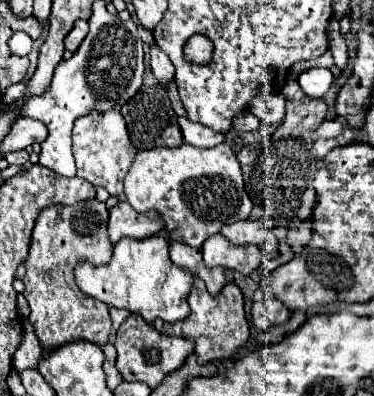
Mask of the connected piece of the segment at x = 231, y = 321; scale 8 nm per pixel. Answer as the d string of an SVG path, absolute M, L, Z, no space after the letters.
M195 277L193 289L191 289L191 315L177 323L165 323L161 319L155 319L155 329L167 335L179 335L185 339L195 341L195 355L199 363L209 363L215 359L231 357L237 349L241 349L249 341L249 321L245 317L245 301L235 283L227 283L223 291L217 297L211 297L207 293L207 287L199 277Z

